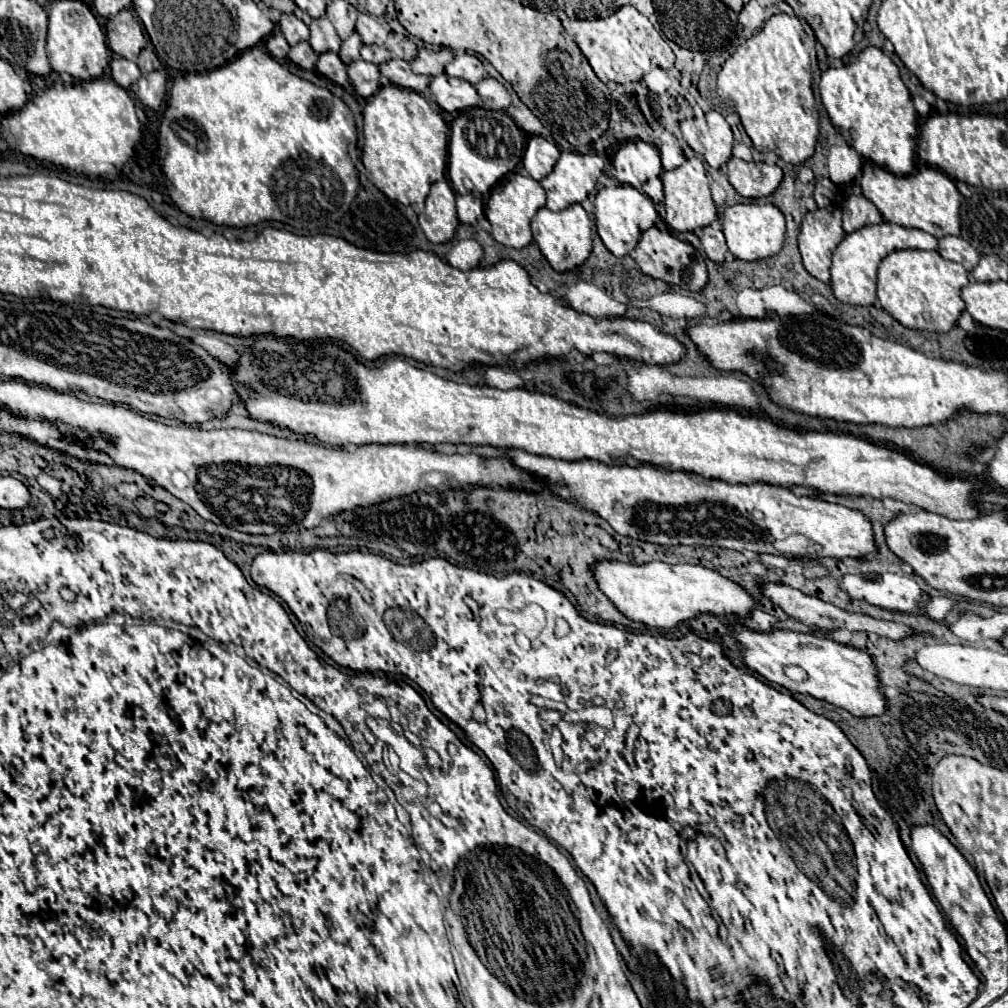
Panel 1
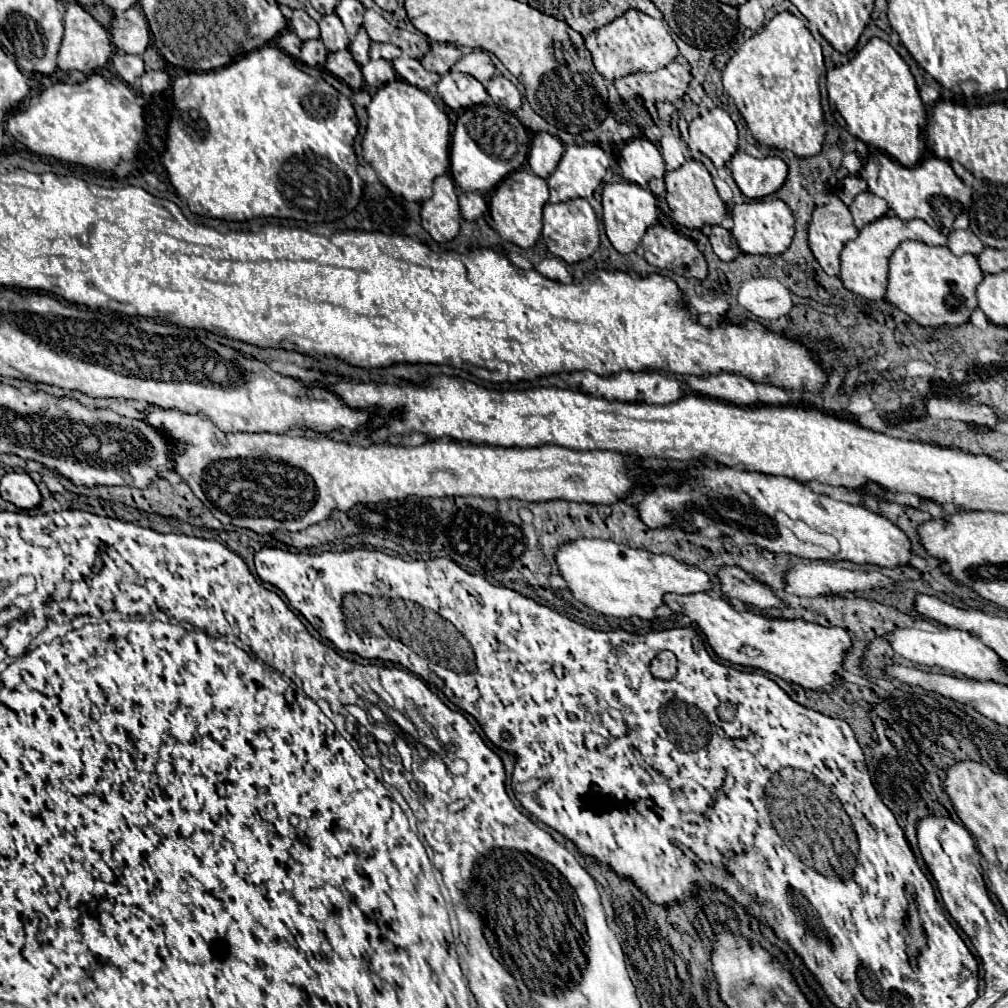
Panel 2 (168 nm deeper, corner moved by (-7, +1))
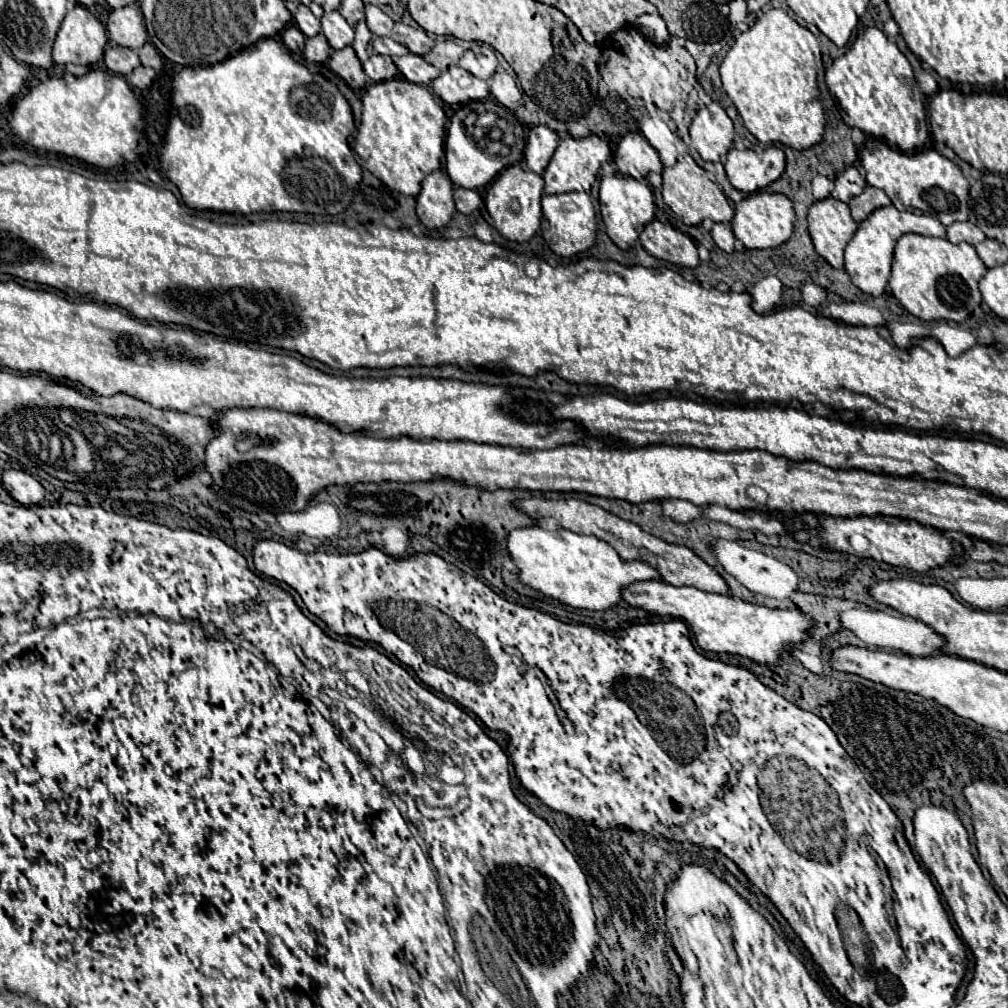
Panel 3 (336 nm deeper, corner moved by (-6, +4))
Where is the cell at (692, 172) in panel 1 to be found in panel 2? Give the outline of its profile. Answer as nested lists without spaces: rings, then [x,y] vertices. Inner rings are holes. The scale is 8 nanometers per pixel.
[[[687,160],[681,168],[670,172],[666,171],[664,181],[665,198],[669,204],[669,210],[671,210],[671,218],[675,222],[679,222],[681,226],[685,226],[685,228],[703,228],[705,224],[715,226],[715,224],[721,224],[723,218],[727,216],[725,202],[719,198],[713,178],[701,162]]]

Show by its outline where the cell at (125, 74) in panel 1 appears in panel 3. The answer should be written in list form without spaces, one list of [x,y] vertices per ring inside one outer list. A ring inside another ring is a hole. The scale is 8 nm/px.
[[[108,45],[104,51],[104,63],[112,73],[128,75],[130,71],[134,71],[140,65],[140,59],[138,59],[136,51],[132,51],[132,49]]]

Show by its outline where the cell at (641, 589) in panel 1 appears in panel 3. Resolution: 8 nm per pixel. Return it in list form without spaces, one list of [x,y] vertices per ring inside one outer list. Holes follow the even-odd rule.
[[[524,527],[508,533],[508,551],[520,567],[520,581],[554,597],[570,607],[608,611],[622,603],[622,589],[636,581],[660,579],[660,573],[646,561],[622,561],[616,549],[594,537],[568,529],[546,531],[542,527]]]

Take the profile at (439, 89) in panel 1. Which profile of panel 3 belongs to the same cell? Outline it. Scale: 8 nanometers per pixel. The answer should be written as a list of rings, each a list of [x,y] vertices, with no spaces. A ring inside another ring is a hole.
[[[450,67],[446,73],[442,73],[438,79],[432,81],[434,93],[446,101],[446,103],[466,103],[466,101],[482,101],[488,97],[490,89],[488,83],[474,77],[472,73]]]

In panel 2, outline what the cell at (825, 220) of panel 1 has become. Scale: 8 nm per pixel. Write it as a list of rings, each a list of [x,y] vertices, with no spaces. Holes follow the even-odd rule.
[[[829,194],[827,204],[815,208],[809,224],[809,246],[829,276],[839,276],[839,254],[845,242],[857,234],[849,208],[835,194]]]

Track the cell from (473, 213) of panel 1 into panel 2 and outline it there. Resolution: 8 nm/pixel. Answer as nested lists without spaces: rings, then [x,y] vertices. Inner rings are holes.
[[[463,190],[459,192],[459,206],[461,206],[461,216],[465,220],[477,220],[487,210],[487,202],[483,200],[481,194]]]

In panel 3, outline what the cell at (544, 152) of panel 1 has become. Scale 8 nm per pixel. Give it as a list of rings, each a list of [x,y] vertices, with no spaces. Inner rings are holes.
[[[536,125],[530,131],[528,143],[526,143],[526,149],[524,149],[524,159],[526,159],[528,169],[542,175],[546,165],[550,163],[556,147],[558,147],[556,131],[548,129],[546,125]]]

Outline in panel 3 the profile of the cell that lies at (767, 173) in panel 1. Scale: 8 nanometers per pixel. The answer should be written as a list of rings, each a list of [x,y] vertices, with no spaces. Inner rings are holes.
[[[775,145],[763,151],[730,149],[724,169],[738,191],[756,193],[784,173],[784,151]]]

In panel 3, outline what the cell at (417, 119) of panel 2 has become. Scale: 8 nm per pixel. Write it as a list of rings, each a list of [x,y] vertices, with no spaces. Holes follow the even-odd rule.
[[[404,79],[372,83],[364,95],[362,123],[354,151],[362,159],[362,165],[390,189],[416,197],[424,177],[442,165],[446,135],[446,115],[442,107],[426,87]]]

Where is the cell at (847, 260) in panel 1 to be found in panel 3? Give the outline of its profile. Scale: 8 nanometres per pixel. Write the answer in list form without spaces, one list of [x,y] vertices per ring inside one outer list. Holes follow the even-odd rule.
[[[894,205],[876,209],[868,219],[864,219],[846,245],[844,251],[844,269],[850,275],[852,283],[862,289],[868,295],[882,295],[886,289],[886,283],[890,279],[890,263],[892,263],[892,251],[896,241],[906,233],[918,233],[918,235],[932,235],[932,237],[946,237],[946,227],[930,215],[914,215],[908,211],[898,211]]]

